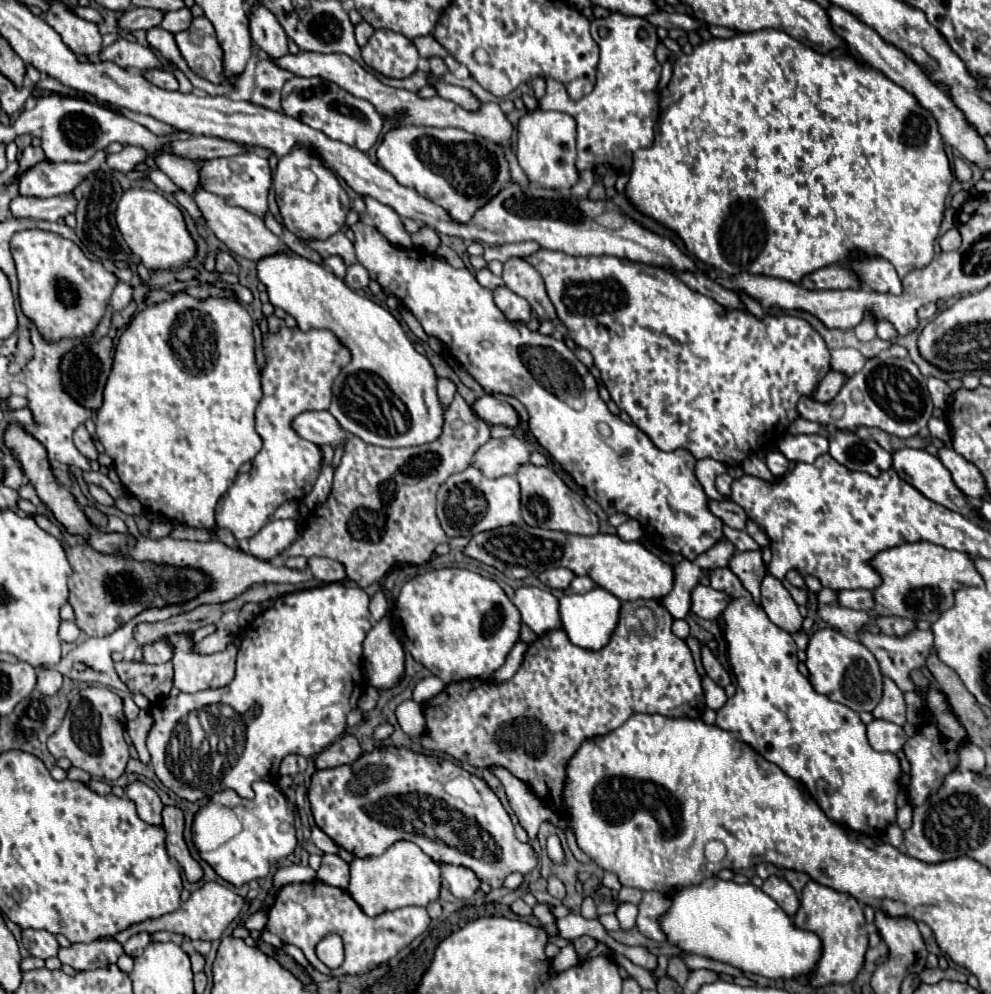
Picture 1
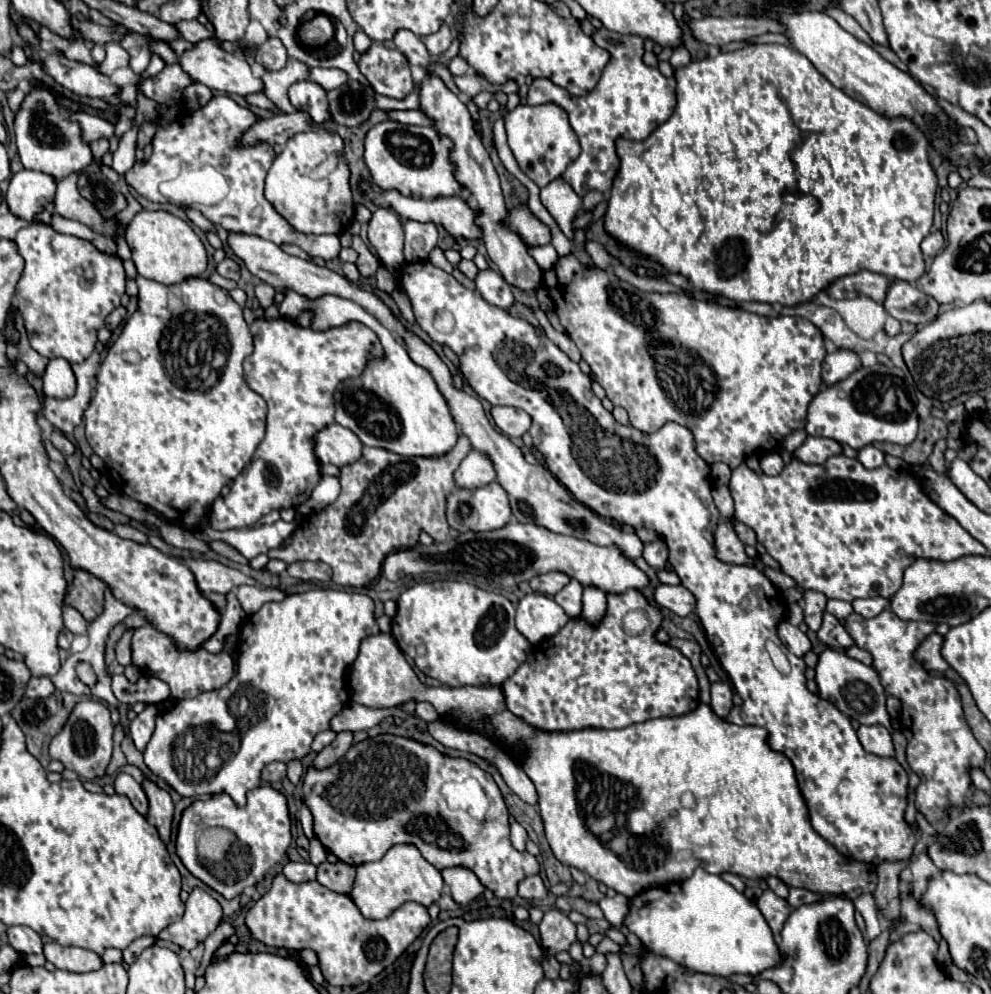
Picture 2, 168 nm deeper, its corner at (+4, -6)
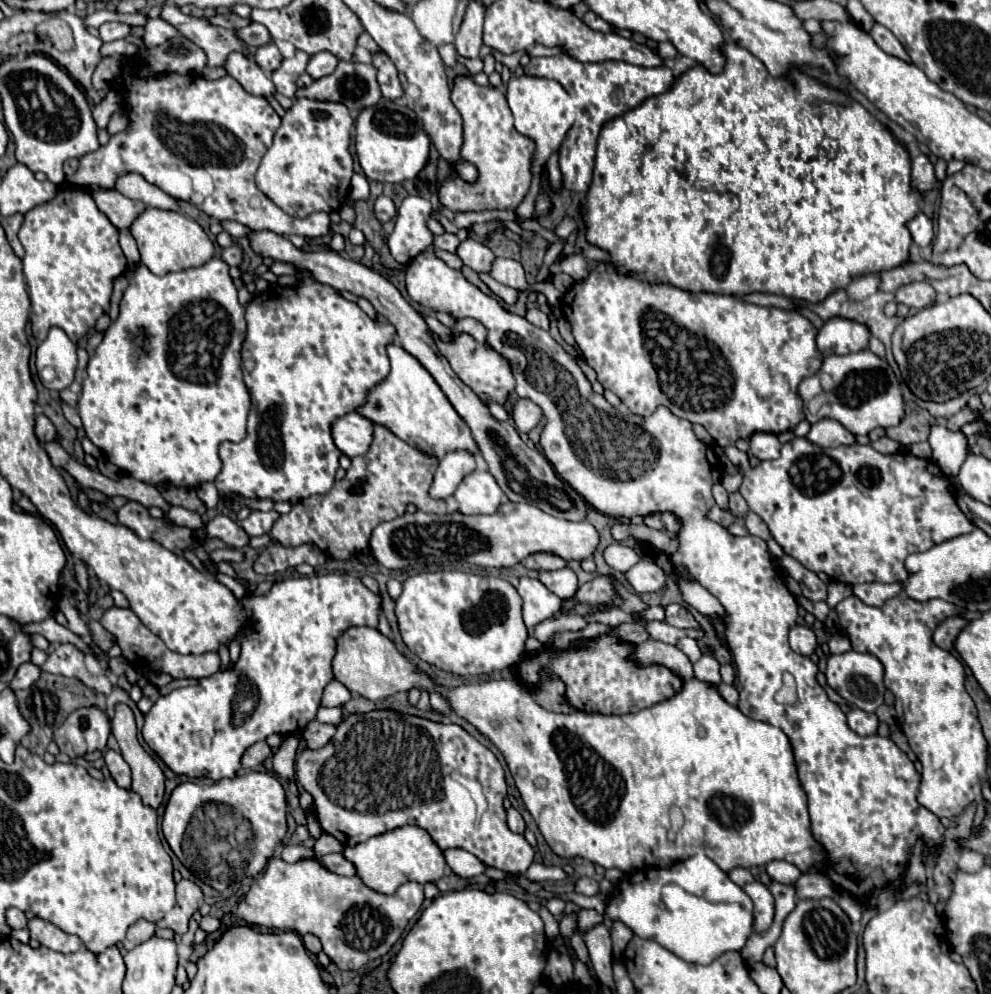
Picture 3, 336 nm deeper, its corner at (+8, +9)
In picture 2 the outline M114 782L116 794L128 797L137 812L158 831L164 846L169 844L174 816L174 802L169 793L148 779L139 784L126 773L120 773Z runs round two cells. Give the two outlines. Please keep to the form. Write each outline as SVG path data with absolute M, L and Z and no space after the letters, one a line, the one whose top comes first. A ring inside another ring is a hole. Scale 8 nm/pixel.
M120 773L114 782L116 794L128 797L137 812L143 815L143 817L147 817L149 800L142 784L139 784L131 775L126 773Z
M146 779L142 787L149 800L149 809L146 821L158 831L164 846L170 843L171 829L173 825L174 802L169 793L158 787L155 782Z

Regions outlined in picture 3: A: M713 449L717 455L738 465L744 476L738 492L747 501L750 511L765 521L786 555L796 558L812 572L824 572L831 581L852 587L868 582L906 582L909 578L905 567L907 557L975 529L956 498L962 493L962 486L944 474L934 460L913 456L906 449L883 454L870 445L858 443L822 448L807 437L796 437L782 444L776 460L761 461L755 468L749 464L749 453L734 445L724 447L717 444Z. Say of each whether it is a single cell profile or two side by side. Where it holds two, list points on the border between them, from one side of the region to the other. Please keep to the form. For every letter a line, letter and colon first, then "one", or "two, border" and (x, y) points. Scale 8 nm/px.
A: one

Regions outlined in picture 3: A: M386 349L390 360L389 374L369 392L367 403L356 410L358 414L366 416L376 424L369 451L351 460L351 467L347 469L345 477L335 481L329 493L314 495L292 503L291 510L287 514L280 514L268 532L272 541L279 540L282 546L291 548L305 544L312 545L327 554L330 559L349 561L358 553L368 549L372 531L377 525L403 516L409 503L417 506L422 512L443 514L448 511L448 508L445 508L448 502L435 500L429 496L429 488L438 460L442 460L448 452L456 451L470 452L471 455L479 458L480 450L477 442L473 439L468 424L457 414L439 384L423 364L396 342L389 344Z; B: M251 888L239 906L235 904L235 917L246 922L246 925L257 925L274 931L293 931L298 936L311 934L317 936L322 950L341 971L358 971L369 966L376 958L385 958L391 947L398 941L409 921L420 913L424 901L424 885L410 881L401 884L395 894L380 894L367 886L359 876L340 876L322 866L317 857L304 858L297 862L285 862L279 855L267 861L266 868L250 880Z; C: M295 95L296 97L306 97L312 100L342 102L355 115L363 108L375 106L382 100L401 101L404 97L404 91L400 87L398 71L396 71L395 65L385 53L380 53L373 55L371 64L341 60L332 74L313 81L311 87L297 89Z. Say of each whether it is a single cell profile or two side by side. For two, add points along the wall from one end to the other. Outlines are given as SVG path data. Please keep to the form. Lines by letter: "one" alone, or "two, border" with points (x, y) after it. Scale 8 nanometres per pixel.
A: two, border (376, 424), (381, 423), (399, 438), (432, 456), (437, 461)
B: one
C: two, border (372, 63), (377, 71), (376, 80), (383, 99)

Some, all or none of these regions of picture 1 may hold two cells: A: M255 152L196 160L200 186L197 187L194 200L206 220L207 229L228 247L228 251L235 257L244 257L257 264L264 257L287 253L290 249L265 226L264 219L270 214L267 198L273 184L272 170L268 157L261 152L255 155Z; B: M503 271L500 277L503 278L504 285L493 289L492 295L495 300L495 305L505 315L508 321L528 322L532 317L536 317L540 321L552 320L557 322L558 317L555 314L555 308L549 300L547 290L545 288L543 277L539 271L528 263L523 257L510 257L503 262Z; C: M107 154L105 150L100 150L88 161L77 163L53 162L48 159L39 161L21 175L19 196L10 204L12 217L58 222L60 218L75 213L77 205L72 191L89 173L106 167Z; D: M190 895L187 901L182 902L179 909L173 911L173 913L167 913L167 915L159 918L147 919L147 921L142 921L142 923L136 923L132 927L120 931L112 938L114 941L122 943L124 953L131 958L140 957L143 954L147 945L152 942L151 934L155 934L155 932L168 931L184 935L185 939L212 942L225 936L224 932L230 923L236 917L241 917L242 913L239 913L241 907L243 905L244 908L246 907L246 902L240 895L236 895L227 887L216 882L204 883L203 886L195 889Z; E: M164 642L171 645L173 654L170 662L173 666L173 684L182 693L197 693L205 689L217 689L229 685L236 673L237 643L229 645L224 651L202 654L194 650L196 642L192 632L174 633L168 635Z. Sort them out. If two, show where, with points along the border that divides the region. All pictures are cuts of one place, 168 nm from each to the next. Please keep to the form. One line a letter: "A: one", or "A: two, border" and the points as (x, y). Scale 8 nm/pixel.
A: two, border (200, 186), (209, 192), (217, 194), (227, 204), (240, 206), (263, 219)
B: two, border (504, 283), (527, 301), (533, 315)
C: two, border (71, 192), (44, 198), (19, 195)
D: two, border (150, 934), (143, 931), (137, 932), (122, 944)
E: one

